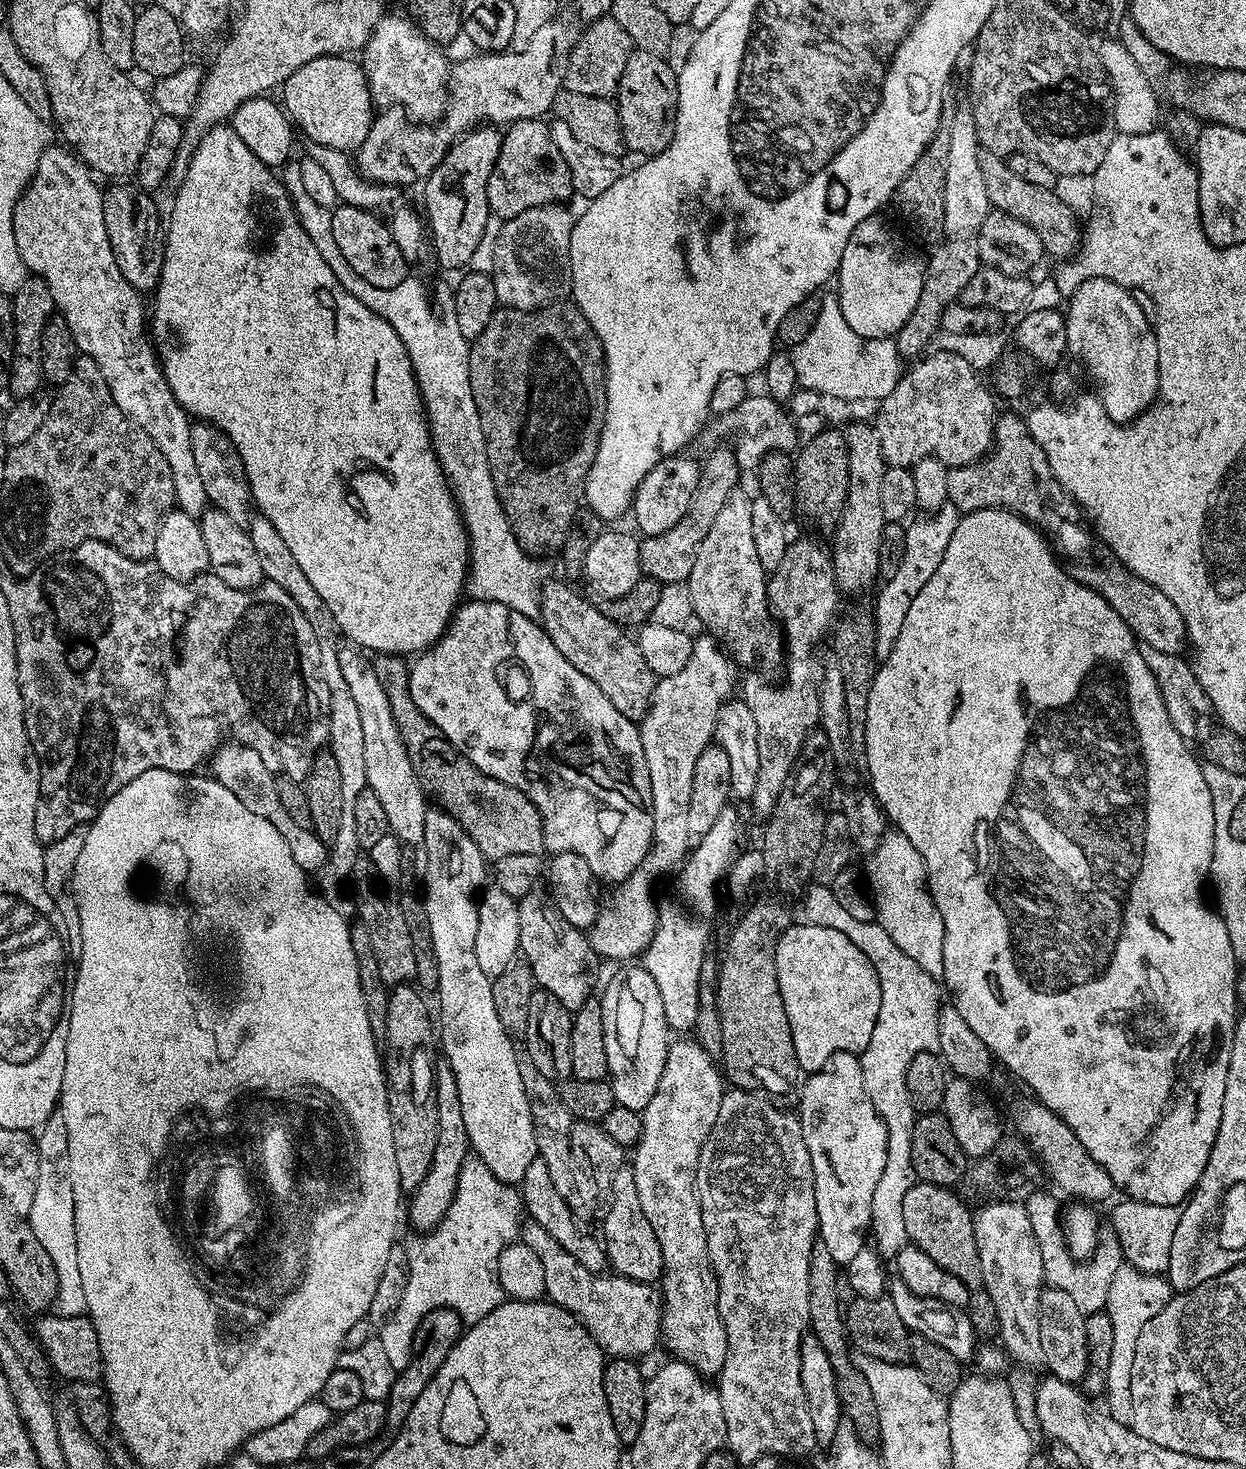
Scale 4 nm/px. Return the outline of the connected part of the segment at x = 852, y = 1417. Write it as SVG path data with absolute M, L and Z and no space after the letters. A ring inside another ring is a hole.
M818 1242L810 1254L810 1318L808 1319L810 1332L818 1338L818 1342L822 1342L826 1354L830 1354L830 1362L836 1371L840 1404L847 1423L851 1424L865 1441L872 1442L877 1439L880 1423L876 1417L874 1396L870 1394L870 1386L854 1360L848 1357L850 1341L842 1304L840 1308L840 1284L842 1288L841 1269L834 1262L830 1250L826 1250L826 1246Z

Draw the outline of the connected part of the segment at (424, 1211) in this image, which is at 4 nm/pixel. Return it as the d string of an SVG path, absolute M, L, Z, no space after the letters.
M447 1062L436 1064L436 1145L434 1146L434 1162L430 1162L430 1170L426 1178L411 1193L406 1204L406 1220L420 1231L427 1234L436 1227L450 1208L450 1202L458 1186L458 1174L462 1170L462 1162L470 1154L466 1122L462 1122L462 1102L458 1102L458 1082L454 1082L452 1067Z

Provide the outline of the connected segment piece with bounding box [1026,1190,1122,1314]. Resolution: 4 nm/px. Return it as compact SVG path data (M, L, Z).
M1047 1190L1030 1194L1026 1201L1030 1214L1030 1226L1034 1226L1034 1238L1038 1238L1038 1250L1042 1250L1042 1266L1044 1267L1045 1281L1051 1287L1066 1290L1070 1298L1083 1312L1103 1312L1110 1292L1110 1284L1114 1273L1122 1263L1122 1253L1119 1239L1111 1226L1101 1227L1096 1238L1096 1250L1083 1262L1073 1257L1064 1242L1064 1229L1062 1227L1062 1207Z

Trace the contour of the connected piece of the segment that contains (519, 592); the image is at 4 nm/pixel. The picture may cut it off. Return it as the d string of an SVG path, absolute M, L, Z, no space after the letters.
M285 163L282 179L292 205L296 208L296 217L300 219L306 234L310 234L310 242L318 246L318 254L326 258L326 266L334 270L334 278L338 278L338 282L342 282L345 290L354 294L362 306L374 310L378 318L386 318L386 322L394 326L394 334L402 338L402 346L406 346L406 354L416 375L416 385L424 400L424 415L428 417L432 448L436 451L448 487L452 489L456 508L460 511L460 521L468 535L467 595L473 600L502 602L502 606L510 606L512 612L536 620L540 615L540 568L534 561L528 560L532 558L516 540L494 490L490 462L486 458L486 438L482 434L478 406L474 406L474 394L470 390L470 342L462 338L462 330L458 330L455 315L440 317L432 309L428 288L416 274L410 274L398 282L398 286L389 288L366 282L366 278L362 278L362 274L358 274L358 270L354 270L354 266L342 258L331 230L332 213L310 199L302 183L299 163Z

